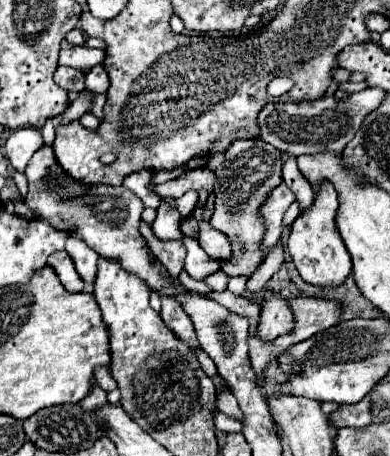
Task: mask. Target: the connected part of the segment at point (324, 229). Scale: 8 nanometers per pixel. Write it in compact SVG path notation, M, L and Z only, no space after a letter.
M322 181L314 193L314 203L306 211L302 211L290 227L288 251L302 279L312 285L322 287L340 285L352 271L350 253L346 251L346 245L336 229L336 213L338 213L338 193L330 181Z

